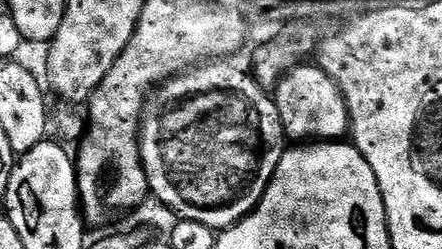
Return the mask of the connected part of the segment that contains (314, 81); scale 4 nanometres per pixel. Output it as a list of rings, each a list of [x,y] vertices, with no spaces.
[[[298,65],[278,79],[271,98],[277,105],[277,119],[286,136],[294,135],[297,141],[325,141],[329,135],[344,130],[345,111],[341,111],[341,99],[333,91],[332,77],[322,67],[305,66]]]

